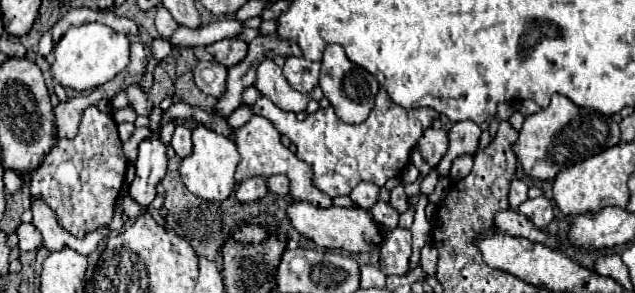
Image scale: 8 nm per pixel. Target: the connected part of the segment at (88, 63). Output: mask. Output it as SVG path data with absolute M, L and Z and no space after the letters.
M85 23L79 27L71 27L53 49L55 55L55 63L51 65L53 79L61 83L65 89L75 89L75 91L95 89L127 69L129 49L131 49L129 37L117 33L115 29L103 23Z

